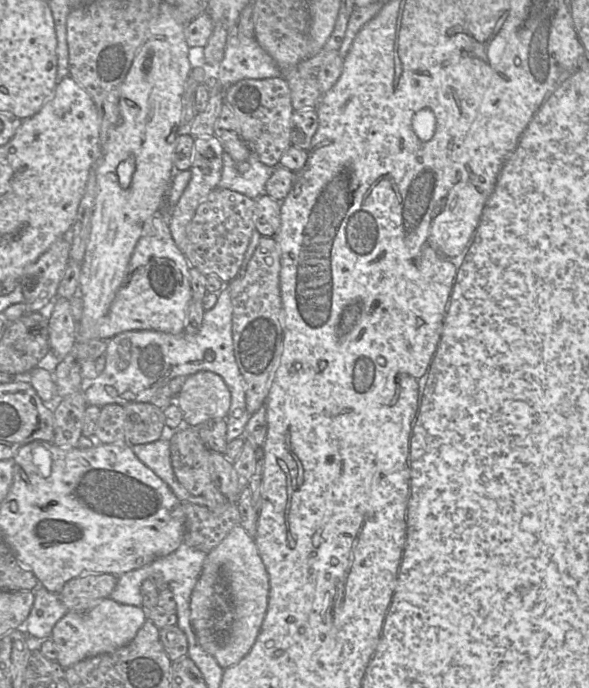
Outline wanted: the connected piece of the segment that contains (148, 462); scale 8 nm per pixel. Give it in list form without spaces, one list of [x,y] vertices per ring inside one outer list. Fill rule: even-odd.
[[[168,435],[155,442],[130,446],[137,458],[160,477],[181,502],[206,505],[203,495],[191,495],[177,480],[171,465]]]

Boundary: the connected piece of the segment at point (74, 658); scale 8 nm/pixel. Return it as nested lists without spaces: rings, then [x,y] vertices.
[[[105,598],[84,613],[67,612],[53,627],[51,639],[55,643],[57,662],[67,669],[72,665],[102,654],[109,654],[130,643],[147,620],[142,606],[121,604]]]

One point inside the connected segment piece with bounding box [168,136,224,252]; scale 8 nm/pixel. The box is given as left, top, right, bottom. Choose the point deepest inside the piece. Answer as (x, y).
(206, 168)

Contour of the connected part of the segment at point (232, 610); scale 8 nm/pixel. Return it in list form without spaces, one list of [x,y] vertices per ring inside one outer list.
[[[240,525],[235,526],[207,554],[206,560],[219,566],[229,588],[229,600],[227,611],[222,614],[223,618],[216,617],[209,632],[198,636],[198,642],[223,669],[226,669],[240,662],[250,652],[260,632],[268,604],[268,573],[259,554],[255,537],[250,536]]]

